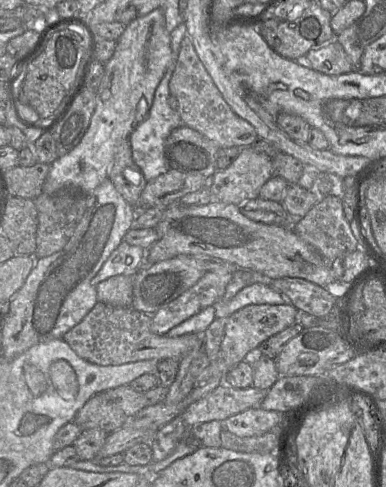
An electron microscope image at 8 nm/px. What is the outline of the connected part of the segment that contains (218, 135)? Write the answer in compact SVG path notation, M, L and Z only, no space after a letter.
M187 34L180 44L176 65L169 81L169 92L177 99L177 111L183 125L216 142L219 148L244 148L252 146L259 139L254 126L238 116L225 101L199 59L191 38Z

